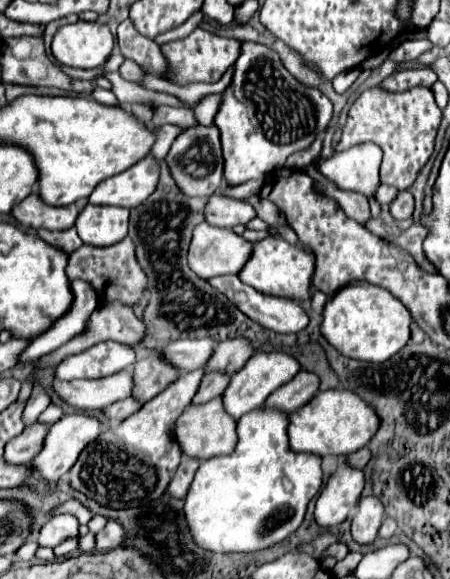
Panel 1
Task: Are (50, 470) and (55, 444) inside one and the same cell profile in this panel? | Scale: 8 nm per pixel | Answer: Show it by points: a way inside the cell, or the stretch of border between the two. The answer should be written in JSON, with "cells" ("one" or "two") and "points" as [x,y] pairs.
{"cells":"one","points":[[48,466]]}

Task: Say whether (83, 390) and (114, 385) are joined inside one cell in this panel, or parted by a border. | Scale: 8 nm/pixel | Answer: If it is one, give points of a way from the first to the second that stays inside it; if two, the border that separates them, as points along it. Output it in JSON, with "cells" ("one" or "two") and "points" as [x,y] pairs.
{"cells":"one","points":[[98,394]]}

